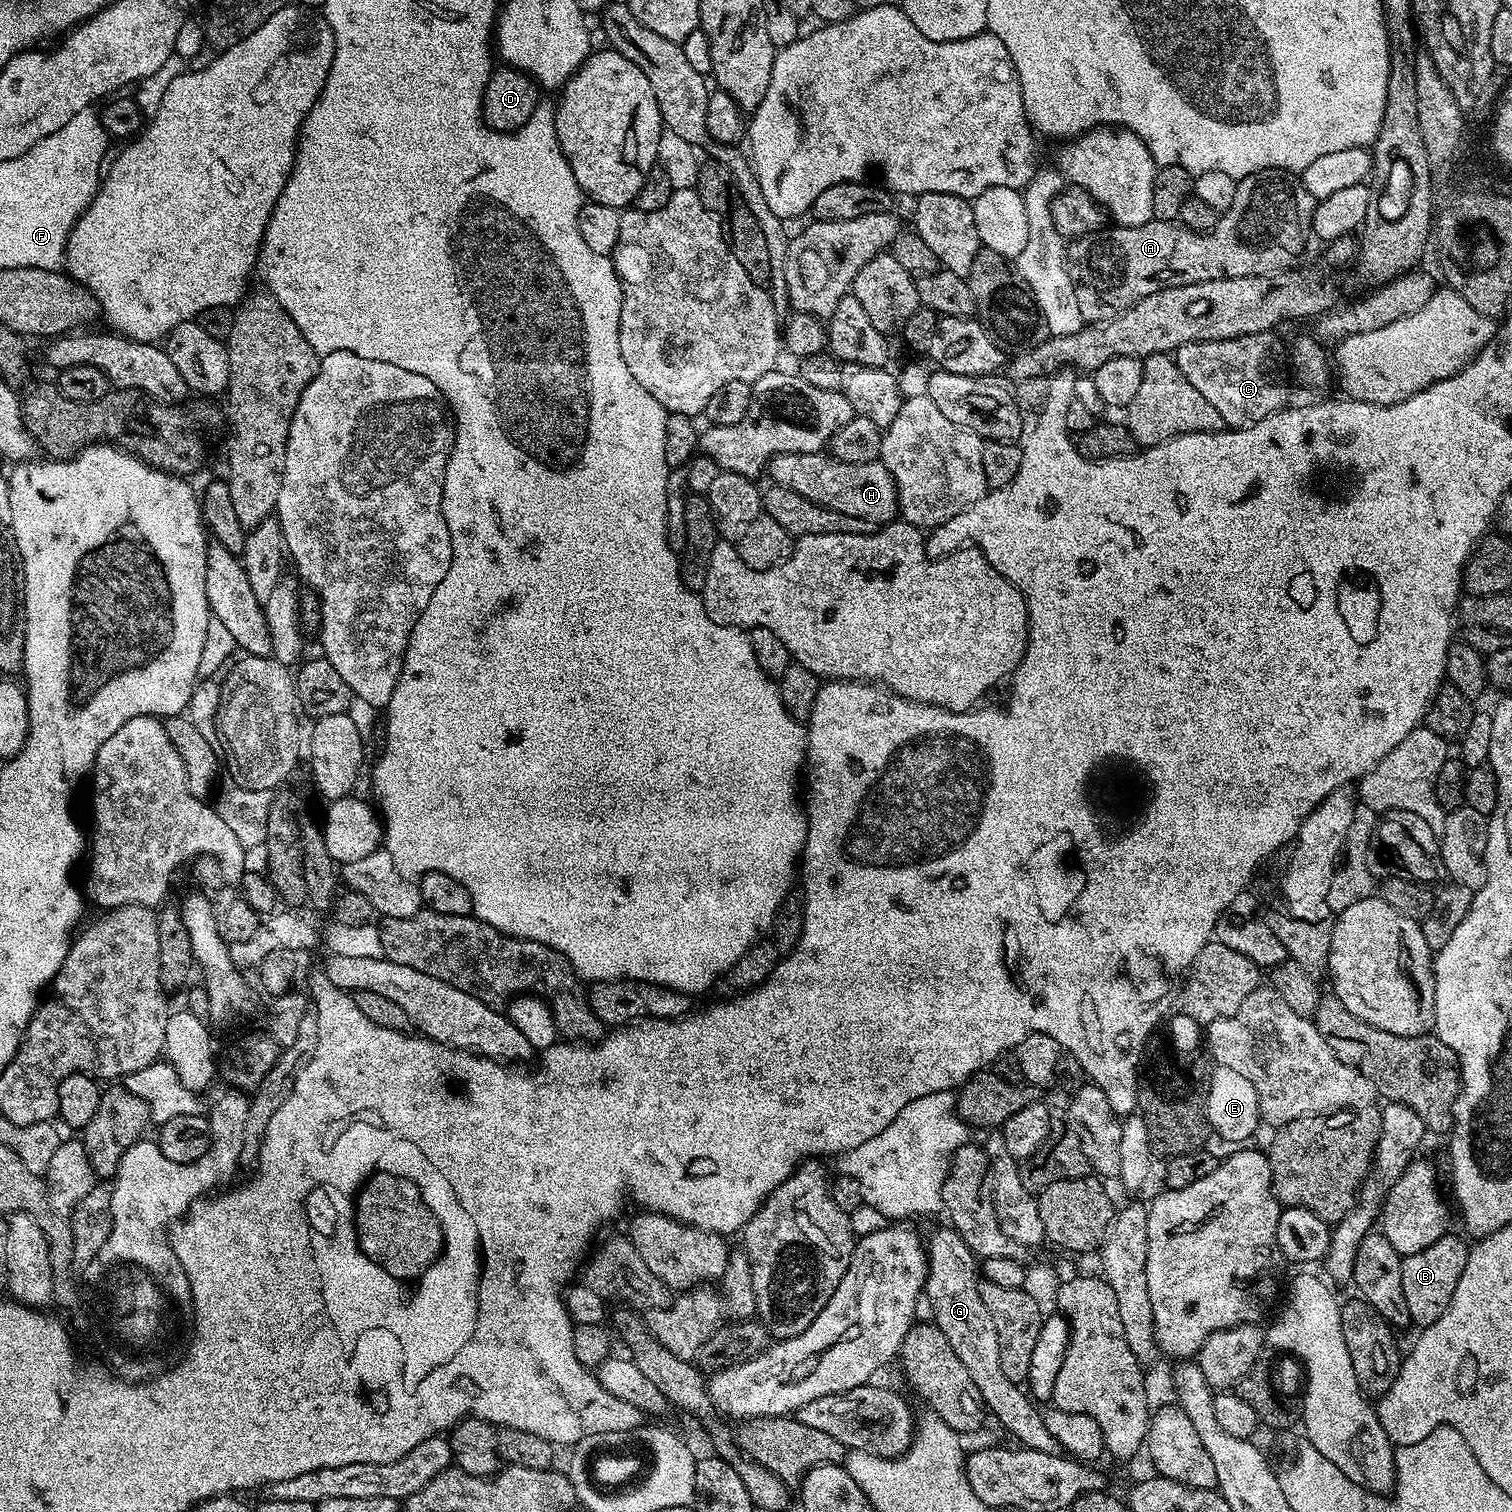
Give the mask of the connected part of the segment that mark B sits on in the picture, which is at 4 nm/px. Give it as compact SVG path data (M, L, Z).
M1449 1234L1438 1238L1434 1246L1426 1246L1426 1250L1418 1250L1418 1254L1410 1254L1402 1259L1402 1291L1406 1298L1406 1306L1410 1309L1412 1324L1417 1329L1428 1328L1450 1306L1450 1298L1454 1298L1454 1290L1458 1286L1458 1278L1462 1278L1462 1270L1466 1270L1469 1241Z

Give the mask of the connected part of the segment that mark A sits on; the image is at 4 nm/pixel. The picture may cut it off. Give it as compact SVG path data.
M1267 168L1243 177L1237 183L1234 202L1230 202L1227 212L1219 213L1210 235L1195 232L1176 220L1153 218L1142 226L1108 226L1091 236L1077 236L1067 245L1066 263L1074 294L1078 298L1078 310L1082 310L1084 321L1097 324L1122 315L1127 308L1158 290L1222 278L1271 276L1273 272L1295 269L1301 263L1300 255L1303 254L1308 240L1310 241L1312 215L1317 203L1310 190L1306 190L1303 179L1282 168Z

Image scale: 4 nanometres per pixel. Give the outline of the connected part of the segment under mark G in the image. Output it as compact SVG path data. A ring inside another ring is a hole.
M946 1225L925 1230L922 1236L928 1256L927 1278L924 1295L931 1306L931 1321L938 1325L954 1354L969 1371L974 1386L983 1398L985 1409L1020 1442L1023 1447L1053 1454L1058 1450L1057 1442L1046 1430L1043 1413L1036 1410L1035 1403L1023 1387L1010 1381L1003 1373L999 1353L998 1330L994 1327L990 1312L983 1305L978 1293L980 1276L978 1258L966 1246L965 1240L955 1228Z

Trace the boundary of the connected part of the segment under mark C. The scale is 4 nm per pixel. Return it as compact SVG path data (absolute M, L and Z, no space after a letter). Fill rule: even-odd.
M1270 331L1229 340L1195 340L1176 349L1174 359L1186 374L1186 382L1222 414L1229 429L1250 428L1289 403L1288 380L1284 377L1286 344L1284 348L1276 335Z

